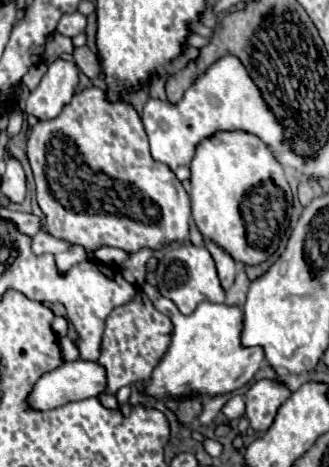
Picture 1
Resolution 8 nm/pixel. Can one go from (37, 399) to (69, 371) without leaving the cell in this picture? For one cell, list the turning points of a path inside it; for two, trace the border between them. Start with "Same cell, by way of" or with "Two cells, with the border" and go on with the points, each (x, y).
Same cell, by way of (55, 385)

